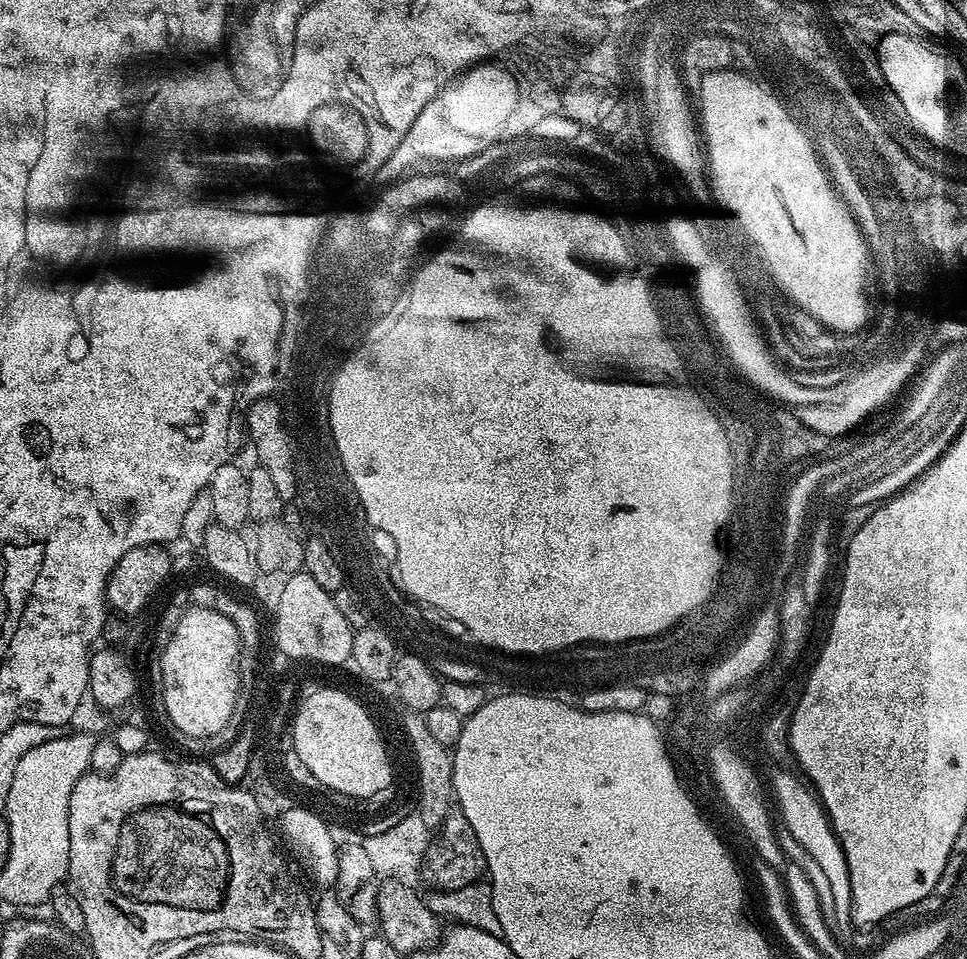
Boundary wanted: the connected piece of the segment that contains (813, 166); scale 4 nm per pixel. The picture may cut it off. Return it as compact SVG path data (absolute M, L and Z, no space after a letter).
M716 75L709 76L704 83L704 120L708 120L708 140L712 140L711 147L711 169L713 178L710 181L711 191L714 196L720 199L720 204L729 212L731 219L746 230L754 238L755 244L759 244L759 250L764 257L764 262L769 264L769 270L779 279L779 284L783 285L796 300L804 304L804 308L812 308L820 320L828 320L828 324L836 324L836 328L856 328L860 320L864 320L864 294L860 293L860 284L870 283L868 274L868 258L870 259L870 244L865 240L864 233L860 230L860 225L856 222L856 217L852 215L852 209L844 202L844 197L836 190L836 185L822 162L817 163L816 157L812 155L812 149L805 143L804 136L796 131L792 123L789 123L788 116L785 116L776 101L771 96L764 95L754 84L749 84L748 80L740 79L738 76Z

